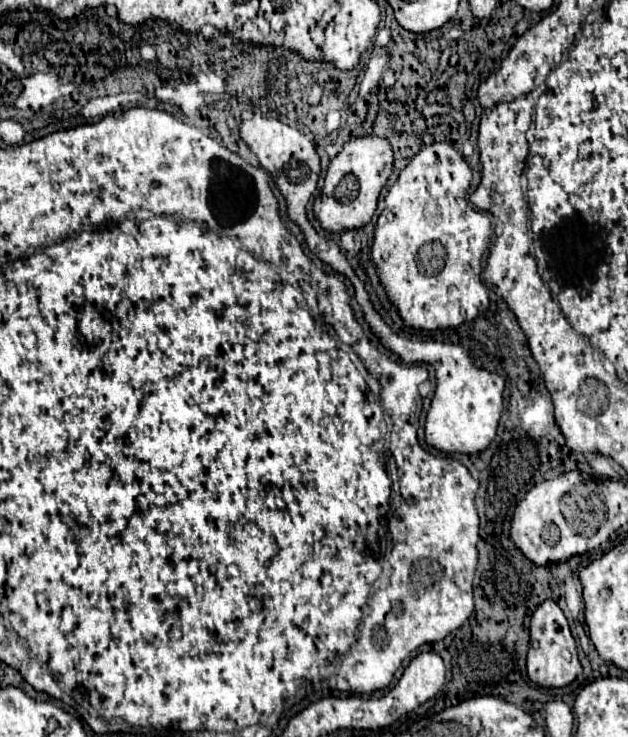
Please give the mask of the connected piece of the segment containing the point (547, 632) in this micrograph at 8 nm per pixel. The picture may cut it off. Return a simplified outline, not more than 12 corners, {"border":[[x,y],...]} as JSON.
{"border":[[544,600],[530,622],[528,678],[564,688],[582,664],[568,620]]}

